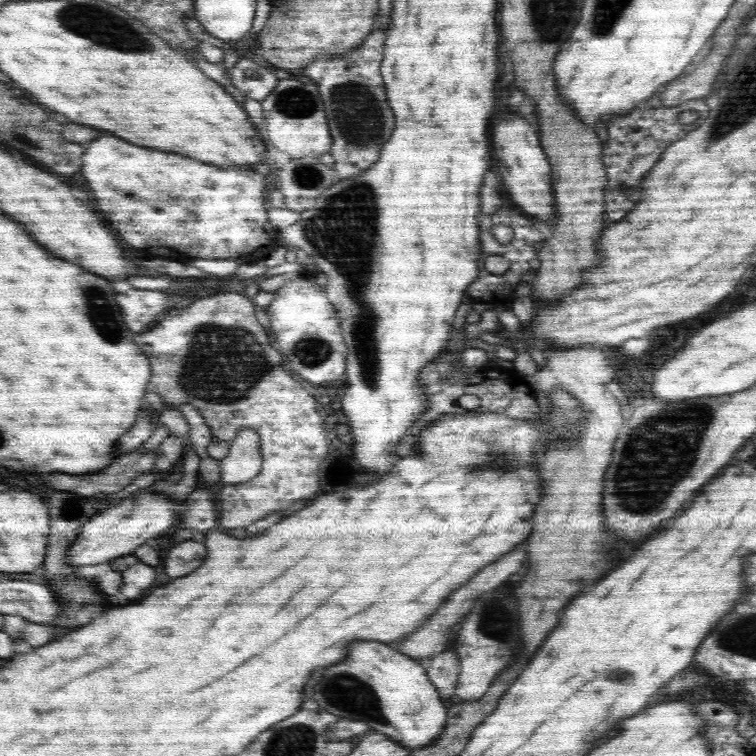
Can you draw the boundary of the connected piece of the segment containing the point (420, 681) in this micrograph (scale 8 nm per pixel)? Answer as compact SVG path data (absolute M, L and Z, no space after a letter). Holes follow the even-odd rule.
M354 644L350 656L346 656L346 664L322 668L314 682L313 698L322 710L340 719L361 720L411 752L428 747L447 721L447 708L427 675L425 663L401 654L395 645ZM320 676L326 680L318 680Z

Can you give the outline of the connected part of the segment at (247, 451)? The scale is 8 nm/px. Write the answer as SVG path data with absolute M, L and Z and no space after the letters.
M248 428L238 430L236 438L231 442L228 456L219 464L221 486L245 483L260 472L262 458L258 438Z

